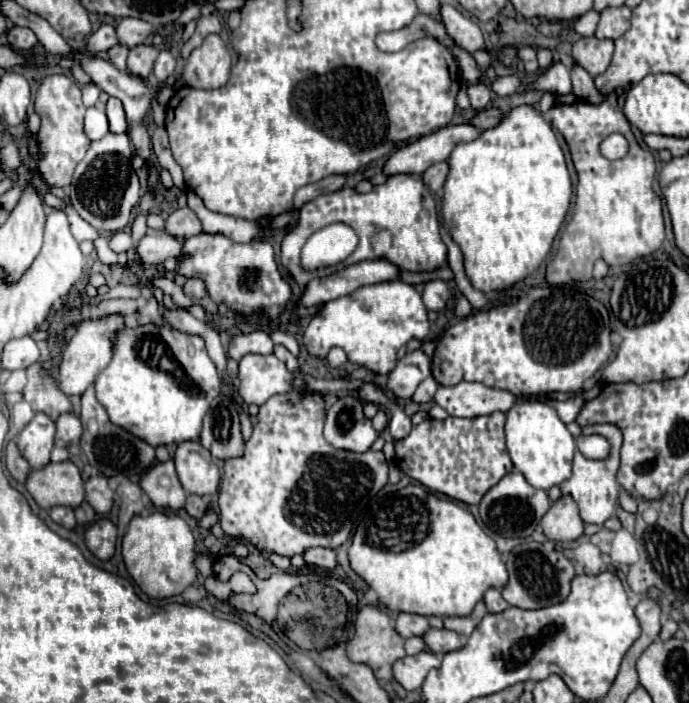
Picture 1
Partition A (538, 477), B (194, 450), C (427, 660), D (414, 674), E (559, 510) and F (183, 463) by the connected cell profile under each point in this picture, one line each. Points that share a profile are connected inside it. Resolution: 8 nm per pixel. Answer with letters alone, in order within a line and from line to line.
A
B F
C D
E

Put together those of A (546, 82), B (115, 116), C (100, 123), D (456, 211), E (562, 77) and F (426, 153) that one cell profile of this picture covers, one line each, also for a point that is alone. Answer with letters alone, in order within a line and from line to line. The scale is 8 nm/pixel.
A E
B
C
D
F

